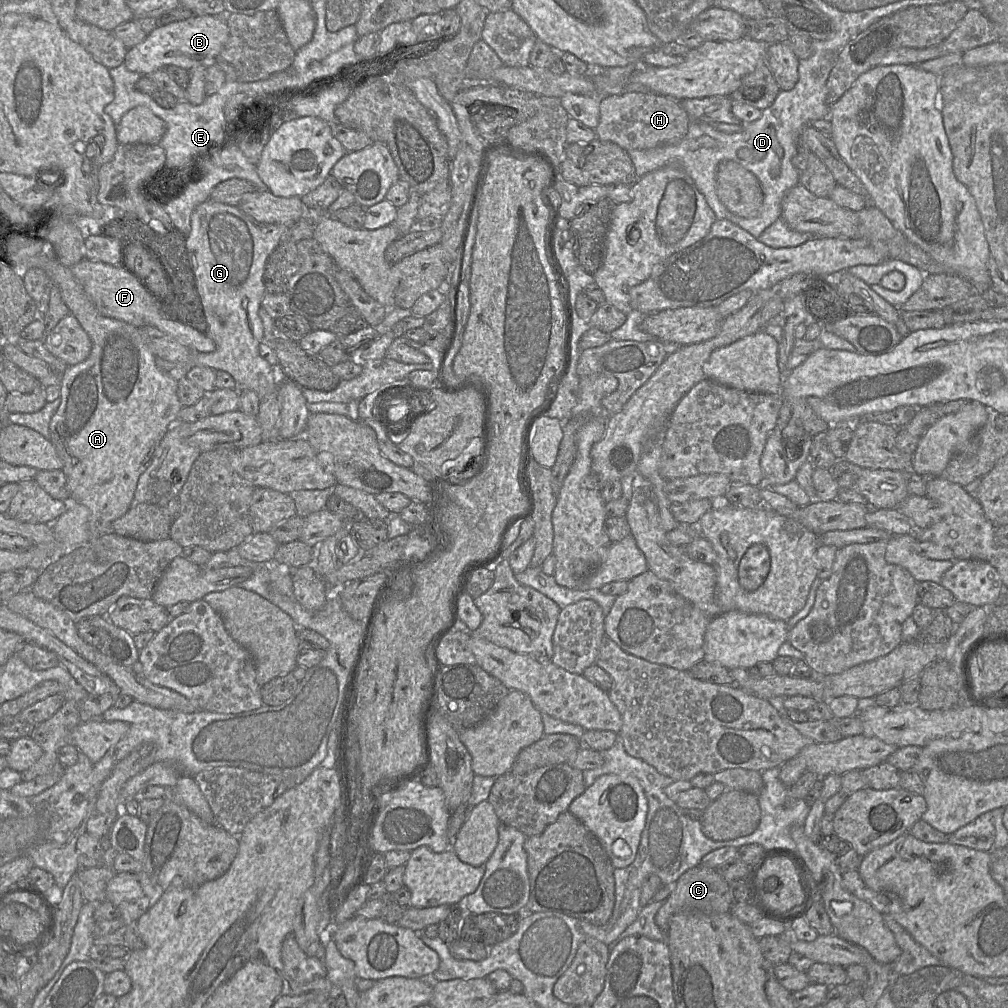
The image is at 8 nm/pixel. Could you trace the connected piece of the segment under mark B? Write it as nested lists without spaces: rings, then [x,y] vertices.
[[[192,16],[186,20],[159,26],[143,42],[127,50],[124,65],[129,71],[141,75],[177,66],[185,70],[214,62],[229,39],[229,28],[221,16]]]

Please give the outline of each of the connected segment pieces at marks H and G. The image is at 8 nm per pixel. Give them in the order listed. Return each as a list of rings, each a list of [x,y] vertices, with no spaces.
[[[630,92],[600,100],[599,123],[594,131],[599,140],[613,142],[626,151],[646,150],[679,143],[688,132],[689,122],[678,100],[653,92]]]
[[[210,199],[201,203],[195,208],[195,210],[193,211],[191,215],[191,230],[187,237],[186,246],[190,254],[190,260],[192,262],[192,268],[195,274],[198,292],[201,297],[202,306],[203,306],[205,318],[207,321],[207,331],[205,335],[209,337],[211,340],[213,340],[216,346],[216,349],[215,351],[210,352],[210,353],[193,353],[188,359],[188,361],[184,363],[172,363],[162,358],[156,357],[155,362],[159,370],[170,374],[172,377],[174,377],[178,381],[180,378],[184,377],[190,369],[194,367],[197,367],[197,366],[208,367],[208,368],[213,369],[214,371],[224,371],[230,374],[236,382],[236,389],[238,391],[241,391],[241,390],[254,391],[259,397],[259,402],[261,399],[265,398],[267,395],[276,393],[276,391],[278,390],[279,384],[281,383],[281,377],[278,375],[277,370],[273,368],[272,366],[270,366],[269,363],[265,361],[259,355],[259,345],[264,341],[264,333],[263,333],[262,322],[261,322],[258,312],[261,306],[262,299],[264,295],[266,294],[266,289],[263,282],[263,274],[264,274],[266,261],[268,257],[270,256],[270,254],[272,253],[272,251],[284,240],[285,234],[287,233],[287,230],[290,228],[290,226],[291,225],[260,223],[256,221],[255,219],[253,219],[252,217],[244,214],[238,207],[222,204],[219,202],[212,201]]]

